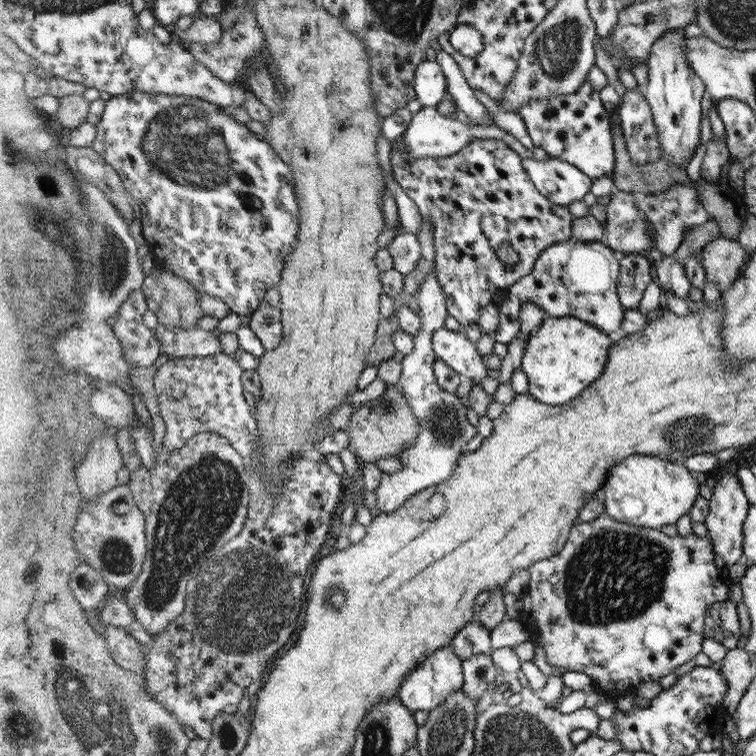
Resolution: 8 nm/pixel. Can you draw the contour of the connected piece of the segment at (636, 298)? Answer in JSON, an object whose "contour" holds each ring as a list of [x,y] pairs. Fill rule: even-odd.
{"contour":[[[636,253],[618,256],[621,275],[618,278],[617,294],[626,310],[638,309],[640,300],[652,281],[652,266],[647,258]]]}

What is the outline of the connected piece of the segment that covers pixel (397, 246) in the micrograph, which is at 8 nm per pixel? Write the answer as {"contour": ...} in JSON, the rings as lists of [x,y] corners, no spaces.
{"contour":[[[404,231],[396,235],[387,250],[393,259],[393,269],[403,276],[412,273],[421,261],[421,247],[417,236],[412,233]]]}

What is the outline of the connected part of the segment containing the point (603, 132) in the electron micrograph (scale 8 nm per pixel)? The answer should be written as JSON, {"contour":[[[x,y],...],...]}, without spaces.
{"contour":[[[588,79],[572,94],[530,99],[517,113],[522,116],[533,144],[542,147],[549,156],[572,163],[591,179],[613,176],[615,150],[610,136],[611,116]]]}

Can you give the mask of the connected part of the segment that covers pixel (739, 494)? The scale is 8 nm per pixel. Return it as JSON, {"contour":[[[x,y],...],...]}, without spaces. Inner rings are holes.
{"contour":[[[715,469],[711,476],[712,497],[709,500],[709,515],[703,524],[707,529],[706,535],[713,543],[713,549],[716,551],[717,566],[727,571],[730,566],[734,566],[737,562],[743,562],[745,554],[744,523],[749,512],[749,499],[740,479],[732,476],[730,472]]]}

